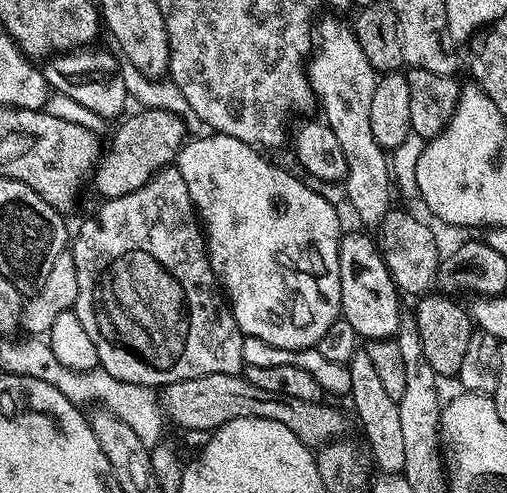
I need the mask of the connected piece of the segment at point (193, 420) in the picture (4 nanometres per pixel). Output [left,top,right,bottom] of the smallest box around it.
[161,374,346,446]

